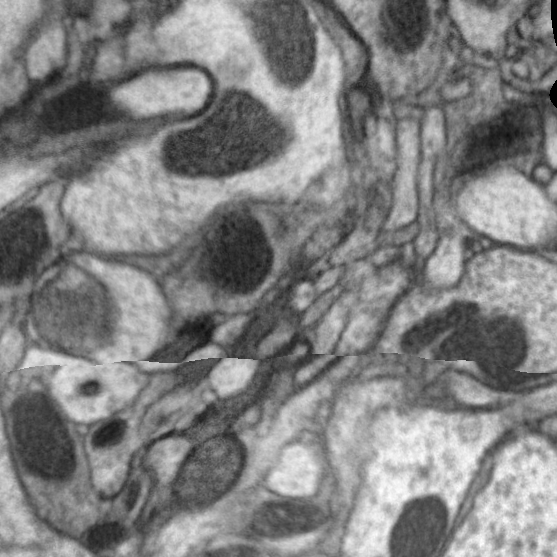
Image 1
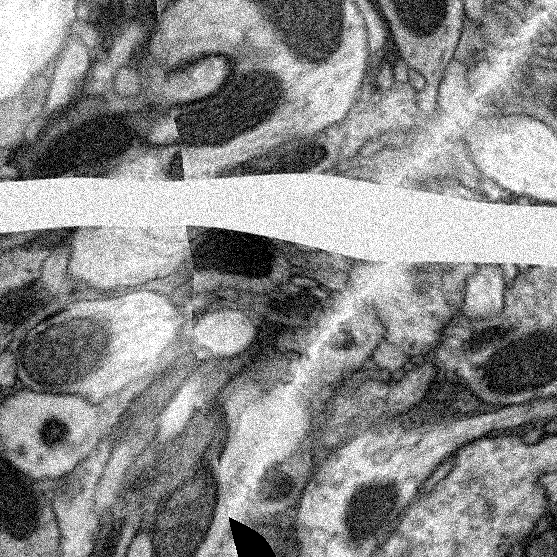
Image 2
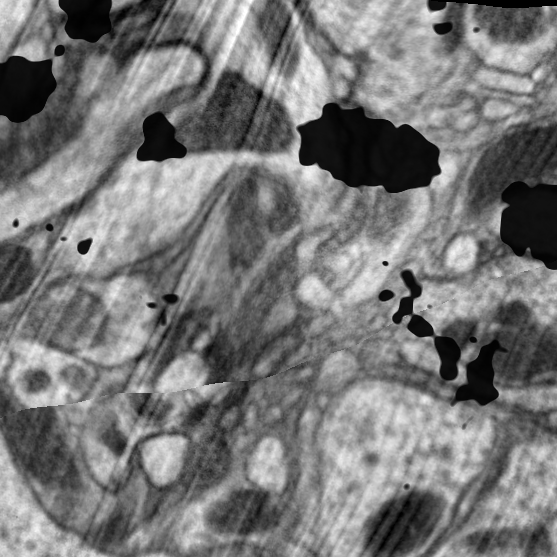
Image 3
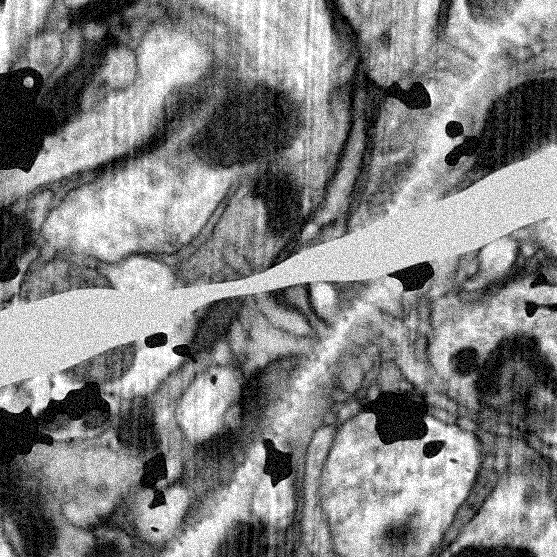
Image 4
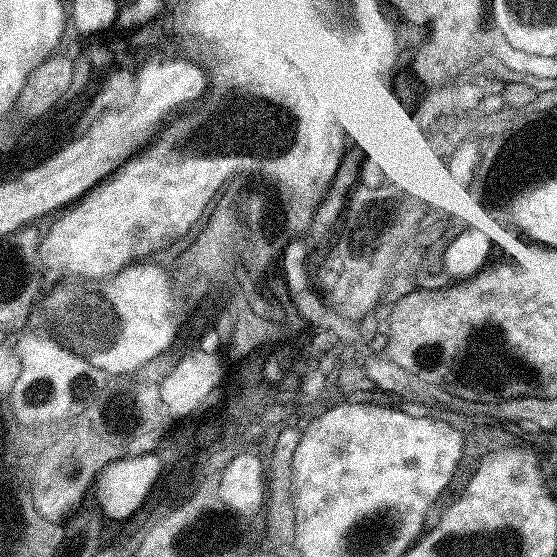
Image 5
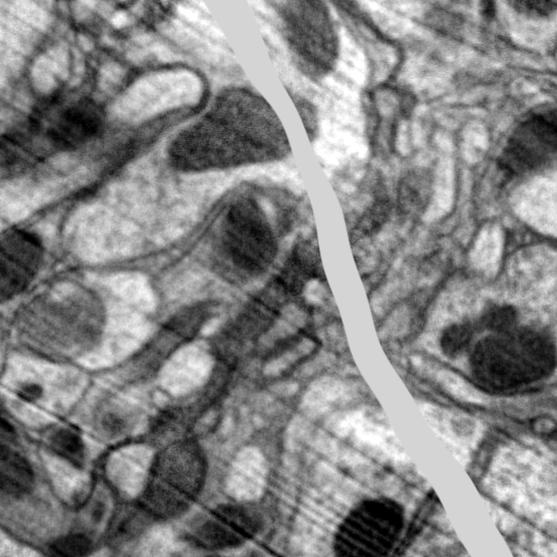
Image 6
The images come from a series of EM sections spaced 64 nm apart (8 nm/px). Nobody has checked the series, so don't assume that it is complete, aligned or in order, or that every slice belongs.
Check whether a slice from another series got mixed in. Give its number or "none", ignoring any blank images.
none

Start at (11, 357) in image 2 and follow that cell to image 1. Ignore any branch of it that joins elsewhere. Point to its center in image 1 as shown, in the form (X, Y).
(11, 348)

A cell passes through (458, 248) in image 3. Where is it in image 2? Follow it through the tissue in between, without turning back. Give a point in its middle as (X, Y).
(486, 294)

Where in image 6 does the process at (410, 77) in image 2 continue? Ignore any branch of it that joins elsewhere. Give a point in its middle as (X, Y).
(453, 118)

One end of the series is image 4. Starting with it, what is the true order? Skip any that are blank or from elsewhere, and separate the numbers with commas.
4, 5, 3, 6, 1, 2

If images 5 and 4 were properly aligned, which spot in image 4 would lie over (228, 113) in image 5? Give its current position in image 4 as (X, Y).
(228, 105)

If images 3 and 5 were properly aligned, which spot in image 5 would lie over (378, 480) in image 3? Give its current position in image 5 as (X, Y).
(351, 492)

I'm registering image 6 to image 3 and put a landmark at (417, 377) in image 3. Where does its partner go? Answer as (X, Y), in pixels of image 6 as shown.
(423, 387)

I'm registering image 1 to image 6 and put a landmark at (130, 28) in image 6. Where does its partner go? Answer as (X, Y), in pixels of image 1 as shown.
(135, 22)

